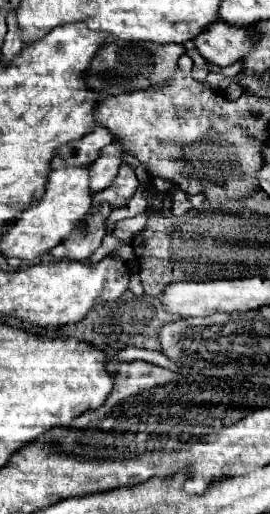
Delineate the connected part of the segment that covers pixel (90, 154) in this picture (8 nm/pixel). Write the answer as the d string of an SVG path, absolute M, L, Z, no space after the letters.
M97 125L97 127L93 127L93 131L91 131L89 135L85 135L83 139L71 141L71 143L63 145L63 147L57 151L57 155L53 157L53 163L51 163L51 165L53 165L53 169L69 167L69 165L73 165L73 163L79 163L79 165L87 163L87 165L91 165L91 163L99 157L101 149L103 149L105 145L113 143L113 141L115 141L115 135L111 135L111 131L109 131L107 127Z

